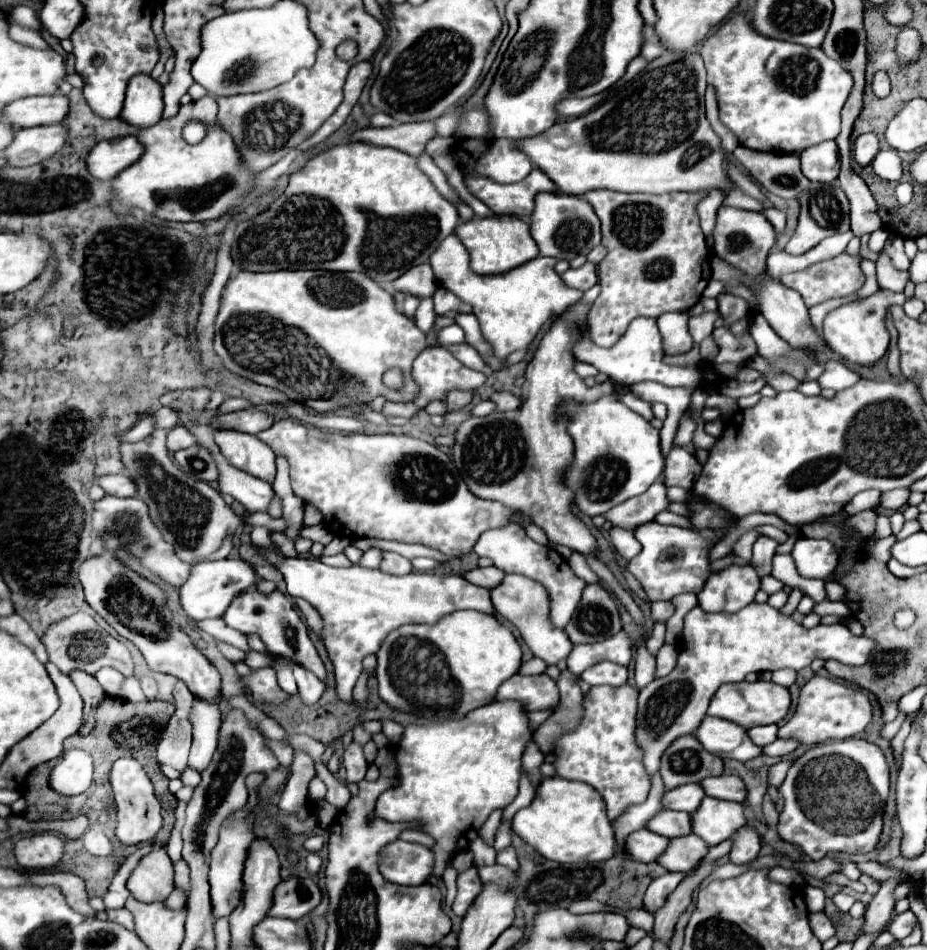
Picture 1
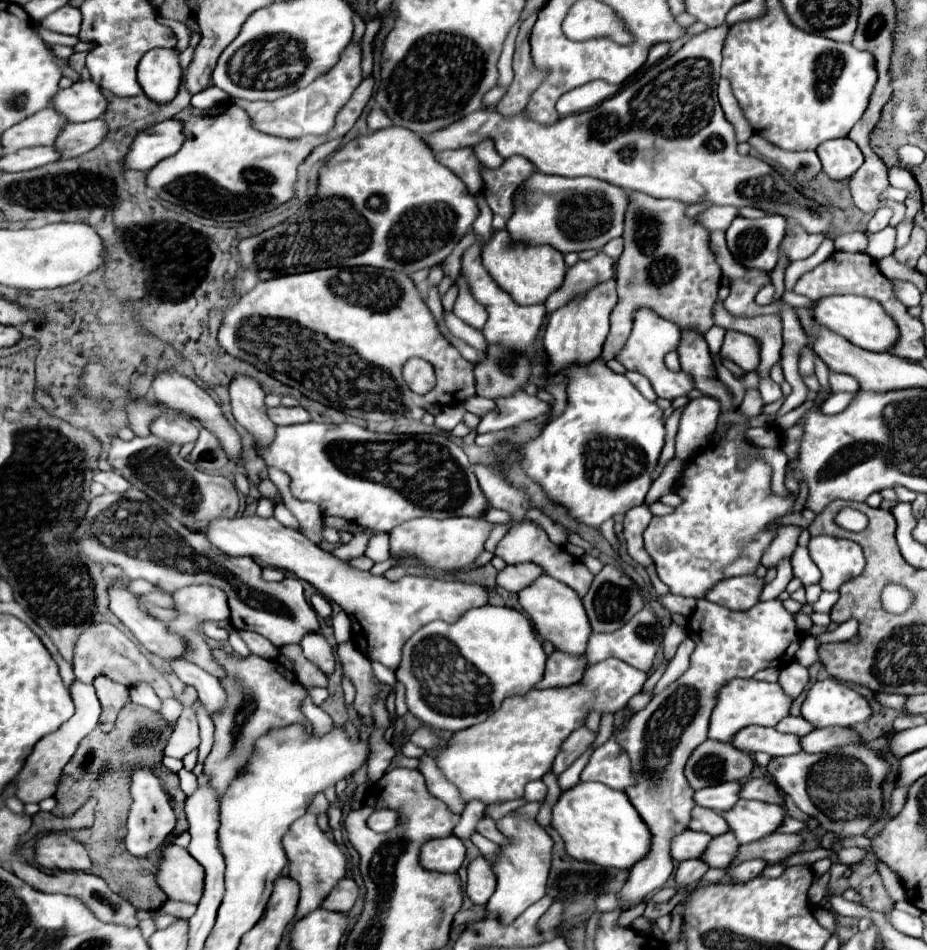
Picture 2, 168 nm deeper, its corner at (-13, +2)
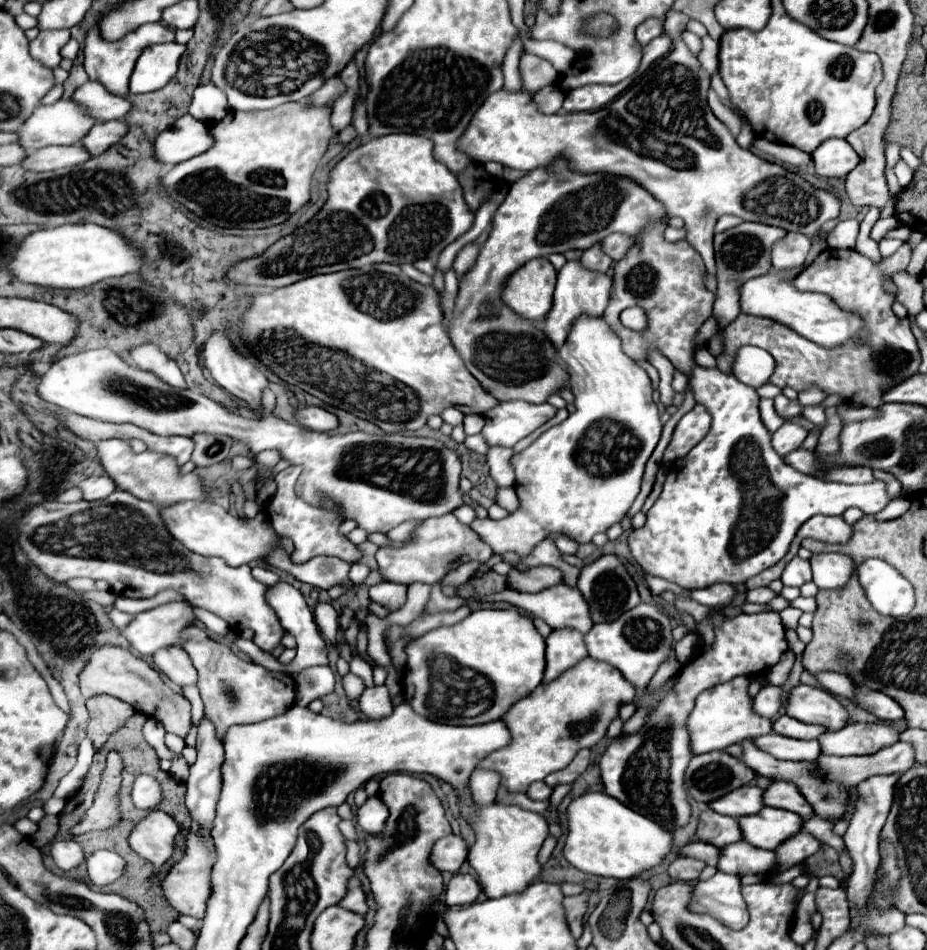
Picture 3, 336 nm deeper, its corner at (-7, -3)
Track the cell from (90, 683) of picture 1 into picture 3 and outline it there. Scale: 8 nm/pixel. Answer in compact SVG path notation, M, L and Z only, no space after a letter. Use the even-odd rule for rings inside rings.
M106 695L88 699L86 707L90 713L88 739L92 739L96 749L102 749L102 745L108 741L108 737L114 731L118 731L134 715L134 709L130 709L130 705L126 705L114 697L106 697Z

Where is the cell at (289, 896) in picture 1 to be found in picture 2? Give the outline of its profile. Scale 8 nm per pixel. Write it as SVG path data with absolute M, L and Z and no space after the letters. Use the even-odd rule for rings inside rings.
M344 878L340 880L334 890L324 898L324 902L320 904L320 908L330 910L330 912L348 912L352 908L352 904L358 898L358 886L354 880Z

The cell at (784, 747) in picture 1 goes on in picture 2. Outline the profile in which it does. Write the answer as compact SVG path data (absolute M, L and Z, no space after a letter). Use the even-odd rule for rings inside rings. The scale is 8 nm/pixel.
M814 728L810 734L800 738L800 746L804 752L828 752L828 748L854 742L862 740L856 738L850 728Z

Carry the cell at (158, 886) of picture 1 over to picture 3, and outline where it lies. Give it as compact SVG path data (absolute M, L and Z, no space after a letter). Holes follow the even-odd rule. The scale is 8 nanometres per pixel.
M198 827L198 831L192 835L192 839L188 839L186 843L186 853L184 857L172 867L172 871L166 875L166 879L162 881L162 889L164 895L168 899L168 903L180 913L180 915L192 915L196 919L202 919L206 913L206 903L212 895L212 883L210 883L210 873L212 873L212 865L216 859L216 849L214 849L214 841L210 837L210 831L206 827Z

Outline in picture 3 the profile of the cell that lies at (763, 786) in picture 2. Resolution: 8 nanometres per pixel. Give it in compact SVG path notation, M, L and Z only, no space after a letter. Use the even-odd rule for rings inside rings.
M772 781L764 793L766 793L764 805L768 807L778 807L778 809L782 807L786 811L798 813L804 819L810 819L814 815L814 809L810 807L810 803L804 799L800 789L790 781Z

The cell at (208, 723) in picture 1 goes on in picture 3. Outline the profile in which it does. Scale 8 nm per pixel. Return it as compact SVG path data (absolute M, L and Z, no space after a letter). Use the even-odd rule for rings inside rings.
M164 647L154 653L154 663L162 673L166 673L176 685L196 685L194 665L188 653L180 647Z

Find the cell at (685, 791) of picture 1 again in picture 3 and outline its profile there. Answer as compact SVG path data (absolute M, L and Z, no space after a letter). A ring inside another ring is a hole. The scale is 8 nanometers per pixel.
M744 785L740 789L734 789L726 797L720 797L718 801L712 801L710 807L714 811L722 813L722 815L732 815L732 817L758 813L764 807L762 793L764 793L764 789L760 789L756 785Z

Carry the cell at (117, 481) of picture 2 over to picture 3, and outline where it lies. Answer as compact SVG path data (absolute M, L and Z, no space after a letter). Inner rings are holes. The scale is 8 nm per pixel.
M92 475L86 481L82 481L78 489L82 491L84 501L100 501L106 499L116 489L116 485L108 475Z

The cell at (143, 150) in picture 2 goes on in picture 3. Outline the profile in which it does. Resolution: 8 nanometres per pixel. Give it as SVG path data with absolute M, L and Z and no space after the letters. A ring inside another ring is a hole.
M192 115L180 117L170 129L158 135L154 151L162 163L182 163L192 159L214 145L210 125L194 119Z

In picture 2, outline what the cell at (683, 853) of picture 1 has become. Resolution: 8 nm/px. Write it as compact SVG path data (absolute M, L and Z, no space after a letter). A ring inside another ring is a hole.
M728 832L728 834L712 838L712 842L708 844L708 848L700 856L700 860L706 862L710 868L726 868L726 864L736 854L736 848L738 848L736 838L732 836L732 832Z

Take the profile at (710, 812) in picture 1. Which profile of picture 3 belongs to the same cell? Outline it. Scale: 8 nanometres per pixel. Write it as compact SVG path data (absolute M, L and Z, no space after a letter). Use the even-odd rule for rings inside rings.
M764 807L760 813L740 817L738 823L742 825L744 839L762 849L776 849L786 839L794 837L800 829L804 819L792 811Z

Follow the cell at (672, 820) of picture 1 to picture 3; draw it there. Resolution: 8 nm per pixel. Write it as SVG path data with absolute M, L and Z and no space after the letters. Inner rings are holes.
M708 809L700 815L696 839L704 841L704 843L718 845L718 847L724 847L724 845L742 841L744 837L742 837L738 819L728 817L728 815L720 815L720 813Z

